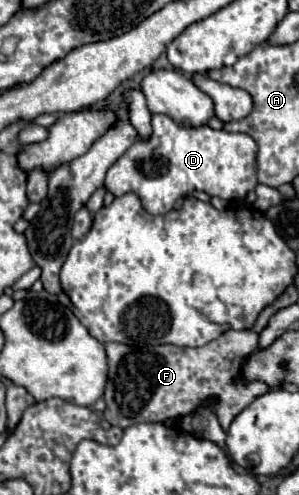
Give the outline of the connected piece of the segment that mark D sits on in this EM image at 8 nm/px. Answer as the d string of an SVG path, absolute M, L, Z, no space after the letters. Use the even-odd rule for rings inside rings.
M155 114L151 120L153 132L145 140L137 140L107 172L105 178L105 190L113 196L123 196L127 192L137 192L143 208L149 214L167 214L175 200L181 196L187 196L193 190L207 192L209 196L219 196L223 200L237 200L245 198L247 192L251 192L257 186L257 144L247 134L233 134L225 130L213 130L209 126L181 126L175 120L171 120L167 114Z

